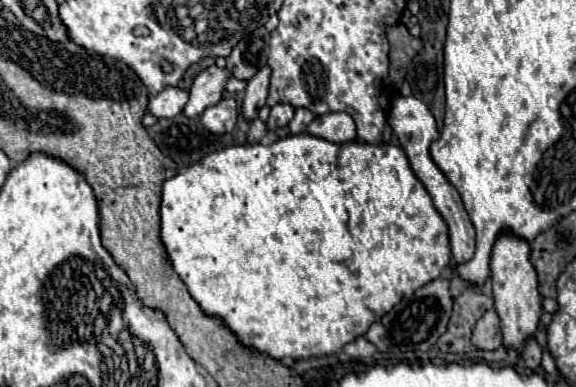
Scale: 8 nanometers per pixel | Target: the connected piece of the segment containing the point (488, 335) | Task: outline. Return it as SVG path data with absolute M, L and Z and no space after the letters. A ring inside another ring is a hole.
M486 310L486 314L478 320L474 326L472 342L480 350L496 350L502 344L502 334L500 334L500 318L496 310Z

